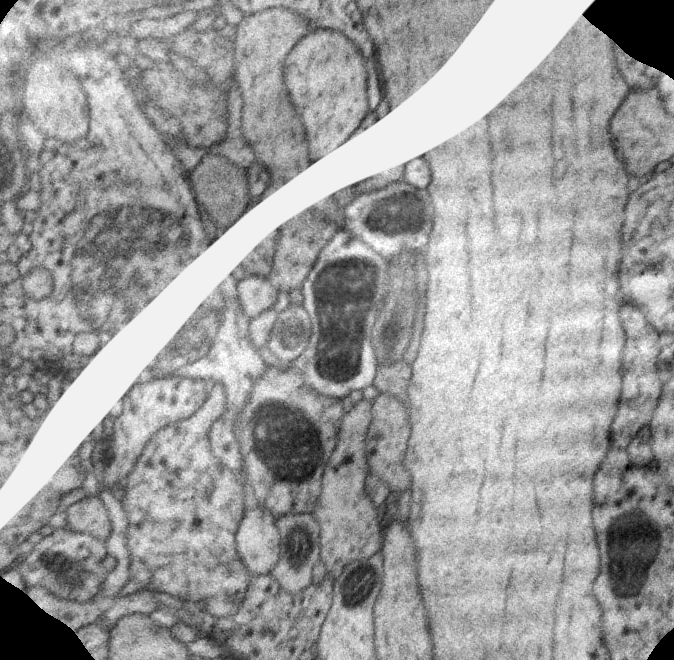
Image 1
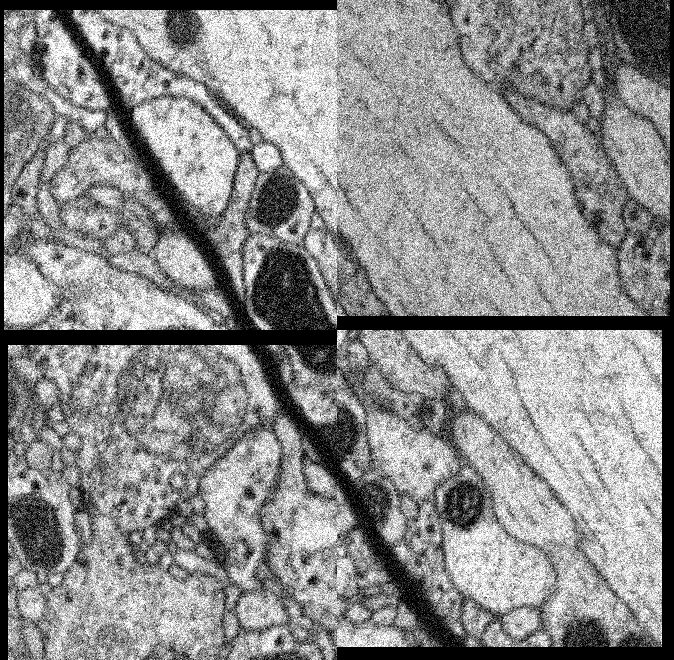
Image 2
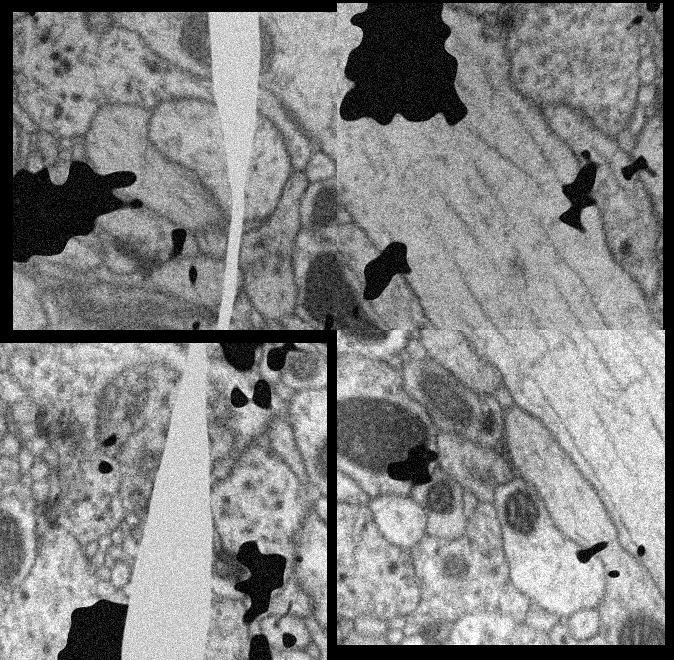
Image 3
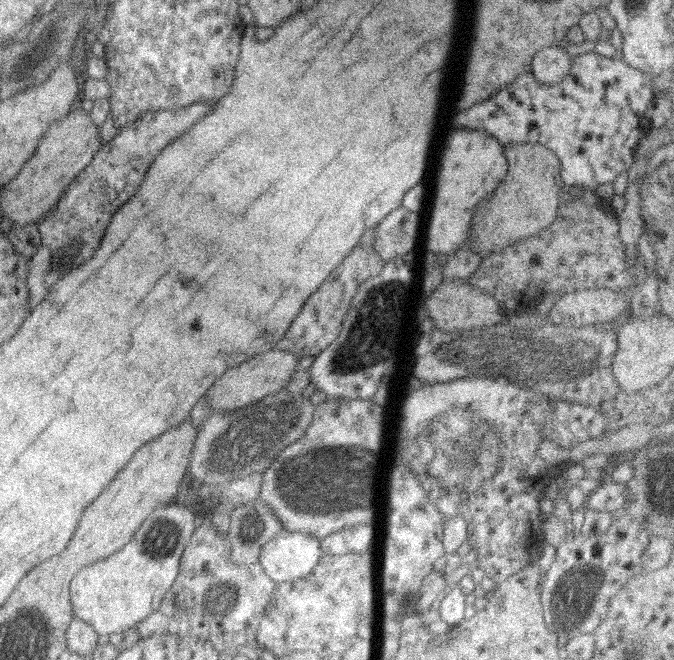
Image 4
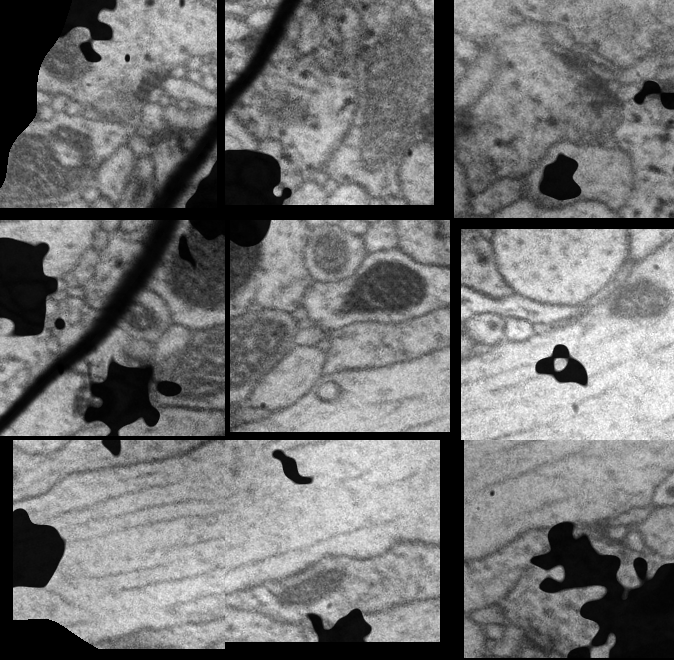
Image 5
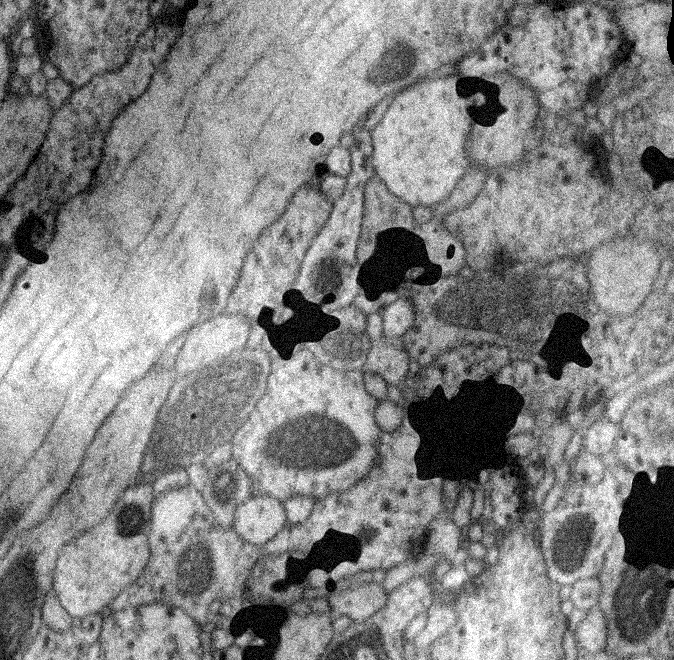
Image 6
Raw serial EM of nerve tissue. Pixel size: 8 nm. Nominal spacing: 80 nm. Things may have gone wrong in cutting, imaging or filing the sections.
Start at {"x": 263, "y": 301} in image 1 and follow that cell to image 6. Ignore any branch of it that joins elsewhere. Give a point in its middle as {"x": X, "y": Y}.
{"x": 395, "y": 318}

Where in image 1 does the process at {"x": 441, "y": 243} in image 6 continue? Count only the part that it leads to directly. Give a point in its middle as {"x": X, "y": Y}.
{"x": 221, "y": 187}

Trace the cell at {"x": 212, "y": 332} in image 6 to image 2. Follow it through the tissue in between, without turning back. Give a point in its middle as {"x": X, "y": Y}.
{"x": 396, "y": 357}

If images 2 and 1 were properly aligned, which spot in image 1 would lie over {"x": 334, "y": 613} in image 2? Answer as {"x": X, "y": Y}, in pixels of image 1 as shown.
{"x": 153, "y": 565}

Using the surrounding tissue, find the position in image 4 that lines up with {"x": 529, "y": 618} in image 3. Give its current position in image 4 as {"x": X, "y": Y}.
{"x": 139, "y": 643}

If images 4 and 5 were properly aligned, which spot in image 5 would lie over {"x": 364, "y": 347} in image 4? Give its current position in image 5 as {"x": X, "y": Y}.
{"x": 354, "y": 300}

